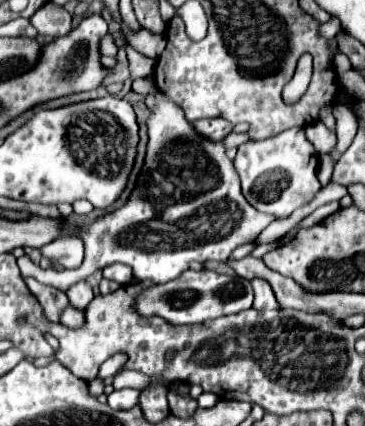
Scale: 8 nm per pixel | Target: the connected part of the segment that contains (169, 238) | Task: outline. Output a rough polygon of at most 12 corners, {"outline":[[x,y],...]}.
{"outline":[[157,93],[121,209],[75,225],[85,261],[141,281],[225,261],[273,221],[223,143]]}

